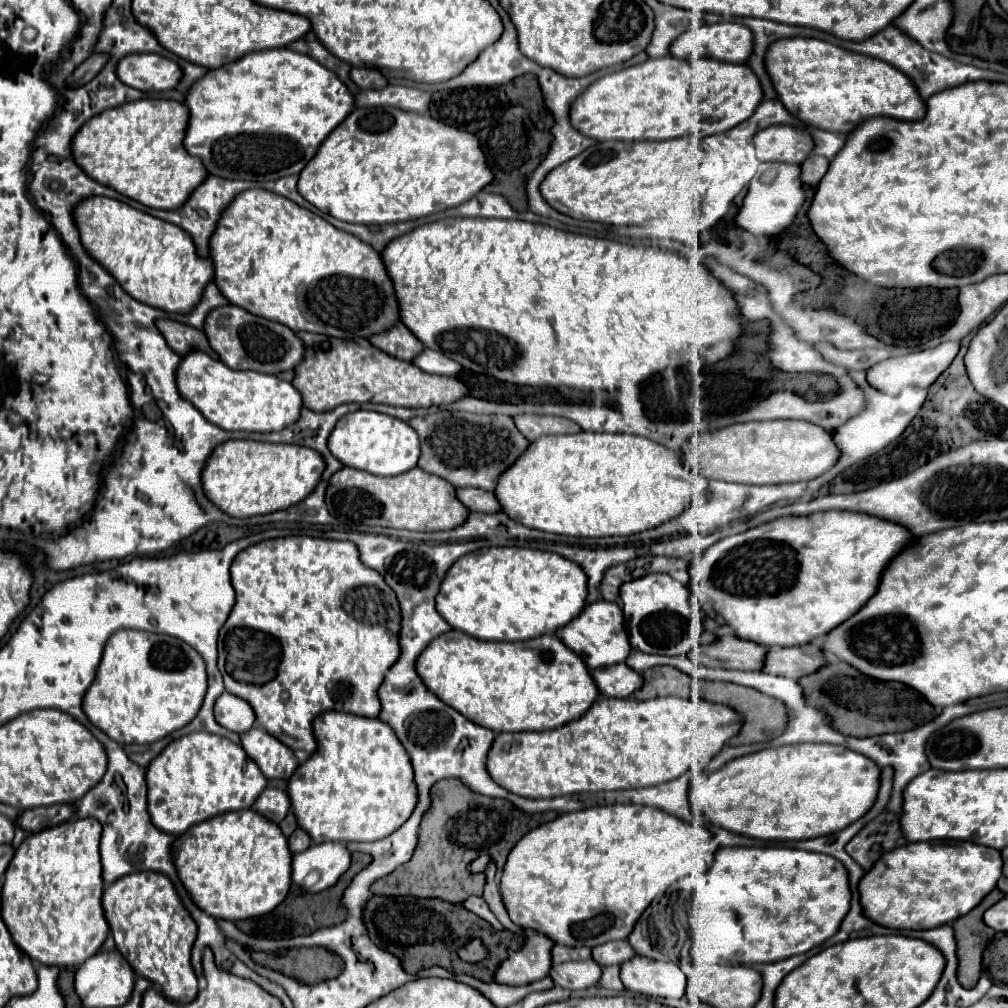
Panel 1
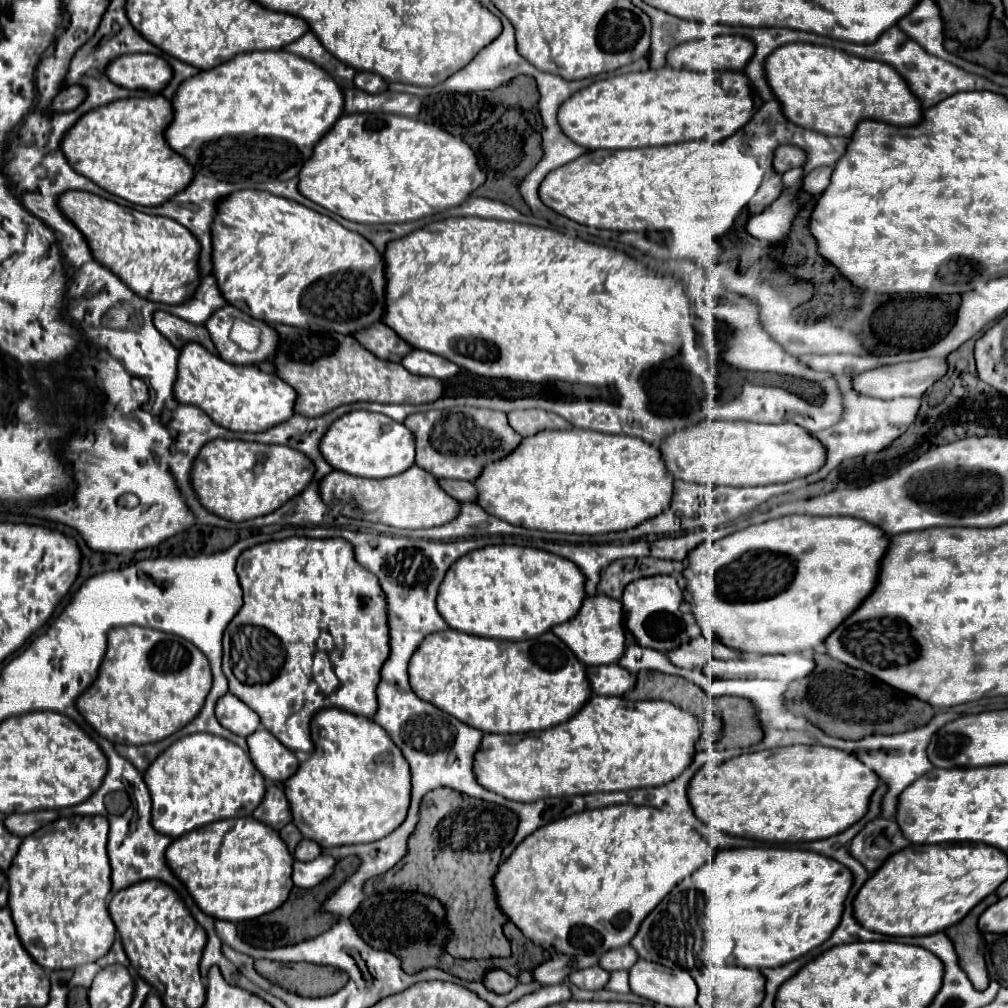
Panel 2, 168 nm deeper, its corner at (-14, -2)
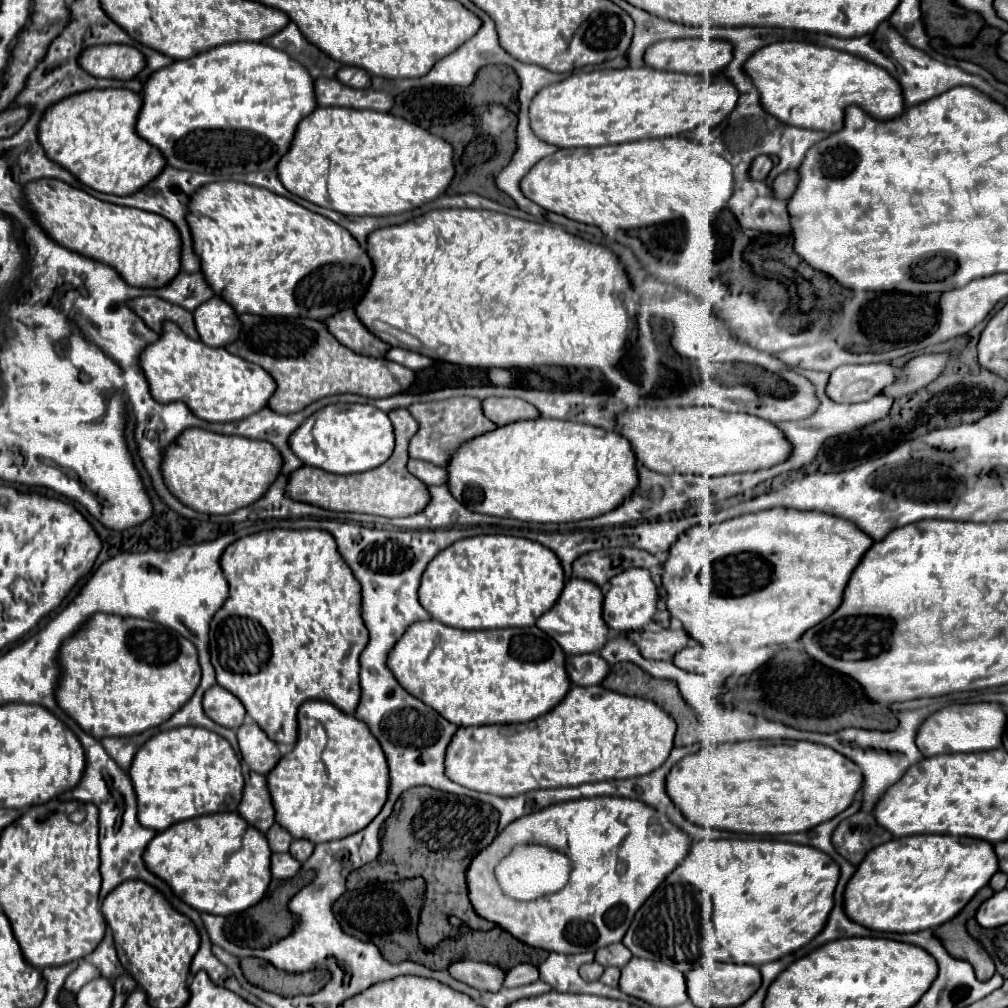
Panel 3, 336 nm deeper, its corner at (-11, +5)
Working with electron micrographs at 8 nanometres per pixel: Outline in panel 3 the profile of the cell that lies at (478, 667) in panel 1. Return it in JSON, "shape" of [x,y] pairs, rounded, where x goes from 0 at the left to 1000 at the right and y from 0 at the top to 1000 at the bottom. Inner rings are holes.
{"shape":[[[417,615],[405,621],[399,633],[389,641],[383,659],[405,688],[413,690],[452,720],[526,716],[548,704],[565,685],[558,643],[532,621],[500,625],[454,625],[433,615]]]}

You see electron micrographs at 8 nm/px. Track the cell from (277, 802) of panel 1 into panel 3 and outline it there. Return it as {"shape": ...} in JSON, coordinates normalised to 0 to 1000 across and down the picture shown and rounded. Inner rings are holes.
{"shape":[[[242,764],[242,788],[234,806],[258,825],[266,825],[272,817],[272,802],[264,784],[264,772],[260,768]]]}

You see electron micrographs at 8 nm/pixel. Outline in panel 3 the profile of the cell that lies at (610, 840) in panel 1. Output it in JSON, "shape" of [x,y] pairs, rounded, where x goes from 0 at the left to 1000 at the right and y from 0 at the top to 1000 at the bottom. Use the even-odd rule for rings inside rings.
{"shape":[[[593,790],[593,792],[575,792],[567,796],[554,796],[506,815],[498,825],[494,825],[494,829],[480,843],[476,843],[468,851],[462,863],[464,891],[474,909],[490,915],[492,919],[500,921],[510,931],[528,940],[556,946],[573,946],[585,942],[591,944],[593,940],[615,935],[619,931],[631,903],[657,877],[659,869],[667,865],[667,861],[671,861],[675,853],[679,853],[679,849],[683,847],[683,837],[685,833],[679,829],[679,825],[675,825],[675,821],[671,821],[655,806],[643,802],[643,798],[635,794]],[[524,835],[544,837],[546,841],[556,841],[556,845],[563,845],[563,849],[567,849],[569,855],[567,873],[563,875],[563,881],[560,881],[560,885],[554,885],[552,889],[540,889],[540,893],[530,895],[504,893],[504,889],[496,885],[492,871],[488,871],[488,861],[492,859],[492,853],[496,853],[496,849],[502,849],[508,843],[508,839]]]}

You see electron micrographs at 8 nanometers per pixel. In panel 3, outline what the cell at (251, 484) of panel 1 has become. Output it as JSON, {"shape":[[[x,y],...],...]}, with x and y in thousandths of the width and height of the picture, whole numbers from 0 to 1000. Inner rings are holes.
{"shape":[[[187,425],[161,448],[159,468],[165,484],[183,502],[200,510],[230,510],[260,494],[278,462],[278,450],[266,438]]]}

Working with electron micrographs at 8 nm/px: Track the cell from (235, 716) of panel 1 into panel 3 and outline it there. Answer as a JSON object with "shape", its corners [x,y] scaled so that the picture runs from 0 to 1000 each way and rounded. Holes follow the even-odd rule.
{"shape":[[[212,679],[210,683],[204,685],[204,688],[200,692],[200,700],[208,714],[212,714],[218,720],[232,722],[232,724],[240,718],[242,708],[244,708],[238,694],[234,690],[230,690],[226,685],[218,683],[216,679]]]}

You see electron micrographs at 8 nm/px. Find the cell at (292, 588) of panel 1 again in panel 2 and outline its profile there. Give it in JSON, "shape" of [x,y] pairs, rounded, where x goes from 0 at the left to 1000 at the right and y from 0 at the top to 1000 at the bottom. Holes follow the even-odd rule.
{"shape":[[[287,533],[279,537],[265,537],[257,539],[245,547],[241,547],[235,555],[235,570],[237,578],[241,582],[241,602],[231,612],[231,616],[225,620],[221,630],[221,668],[227,674],[227,686],[235,689],[241,697],[245,697],[251,705],[257,707],[259,719],[269,725],[285,743],[289,745],[311,745],[309,735],[309,713],[313,707],[324,701],[342,703],[352,709],[370,711],[374,707],[374,680],[378,676],[378,664],[382,656],[386,654],[388,642],[386,642],[386,612],[384,612],[384,590],[380,588],[376,574],[354,559],[350,541],[342,535],[307,535],[307,533]]]}

